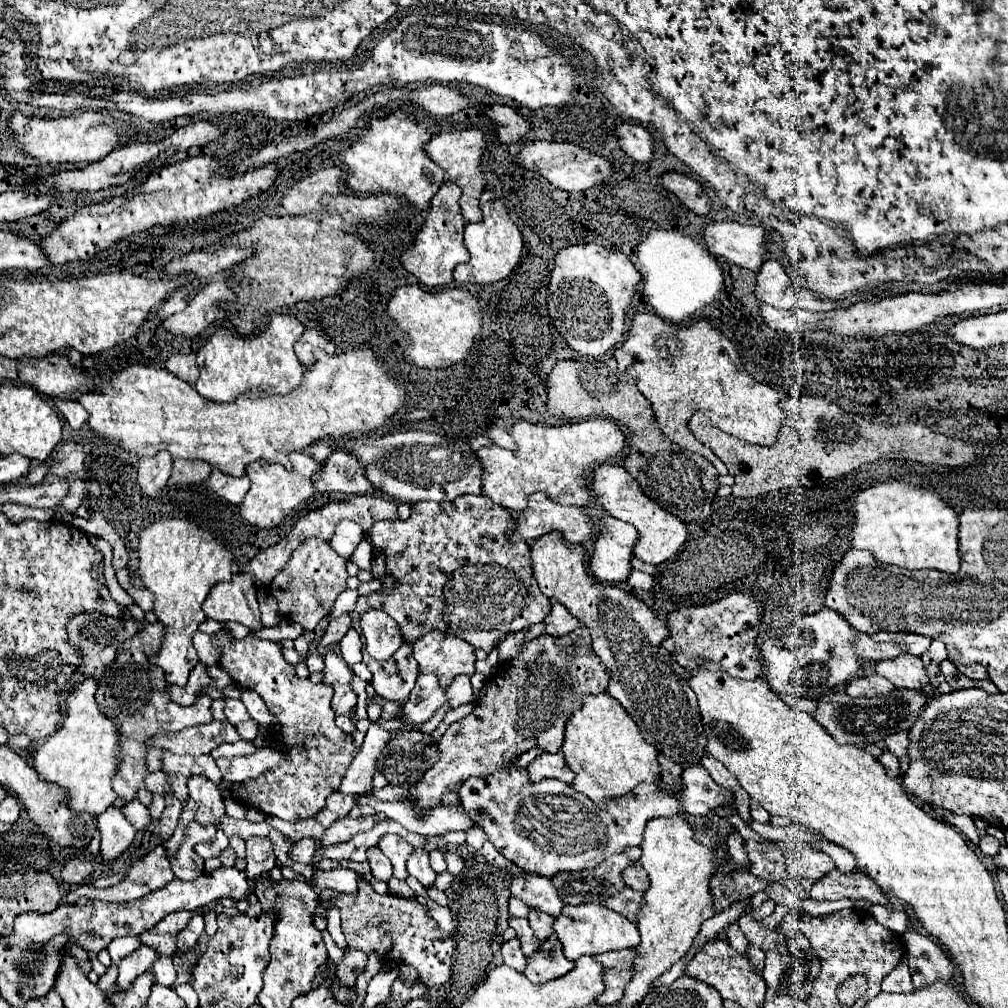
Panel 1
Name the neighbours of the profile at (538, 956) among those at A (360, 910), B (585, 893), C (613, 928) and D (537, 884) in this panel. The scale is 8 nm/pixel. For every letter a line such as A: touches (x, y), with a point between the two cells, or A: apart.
A: apart
B: apart
C: touches (563, 949)
D: apart

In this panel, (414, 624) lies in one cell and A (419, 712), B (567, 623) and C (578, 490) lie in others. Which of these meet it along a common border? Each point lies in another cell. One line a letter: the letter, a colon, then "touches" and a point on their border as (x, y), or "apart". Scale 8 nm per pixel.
A: touches (411, 690)
B: touches (548, 612)
C: touches (499, 504)

